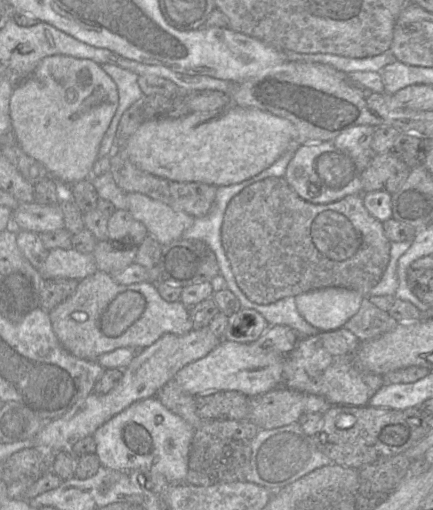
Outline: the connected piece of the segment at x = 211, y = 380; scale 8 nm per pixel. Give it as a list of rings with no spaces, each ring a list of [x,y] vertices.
[[[223,338],[205,357],[179,369],[173,379],[195,397],[208,389],[235,390],[255,397],[277,387],[281,377],[280,356],[273,348],[261,347],[255,342],[240,343]]]

